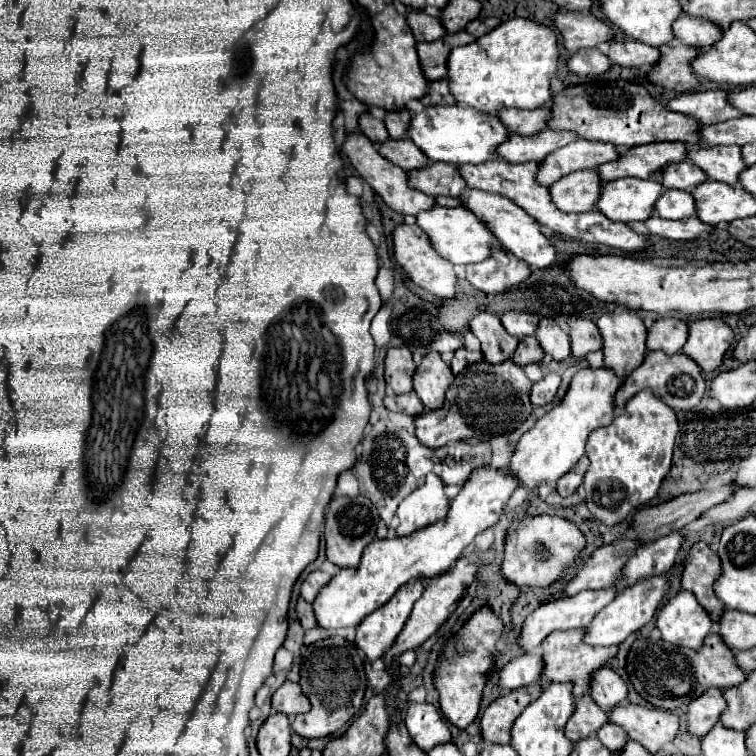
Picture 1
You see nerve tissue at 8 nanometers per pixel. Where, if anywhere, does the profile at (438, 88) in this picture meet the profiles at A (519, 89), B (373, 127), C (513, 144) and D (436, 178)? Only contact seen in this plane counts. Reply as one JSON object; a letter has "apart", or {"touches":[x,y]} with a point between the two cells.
{"A":{"touches":[450,90]},"B":"apart","C":"apart","D":"apart"}

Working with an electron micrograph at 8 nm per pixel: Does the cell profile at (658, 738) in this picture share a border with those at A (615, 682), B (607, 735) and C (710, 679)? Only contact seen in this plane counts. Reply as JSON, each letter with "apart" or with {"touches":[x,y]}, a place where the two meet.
{"A":{"touches":[616,705]},"B":{"touches":[620,727]},"C":{"touches":[664,709]}}

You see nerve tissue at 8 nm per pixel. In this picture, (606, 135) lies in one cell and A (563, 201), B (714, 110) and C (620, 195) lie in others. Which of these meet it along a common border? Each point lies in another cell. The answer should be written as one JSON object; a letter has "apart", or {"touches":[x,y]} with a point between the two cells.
{"A":"apart","B":{"touches":[684,115]},"C":"apart"}

